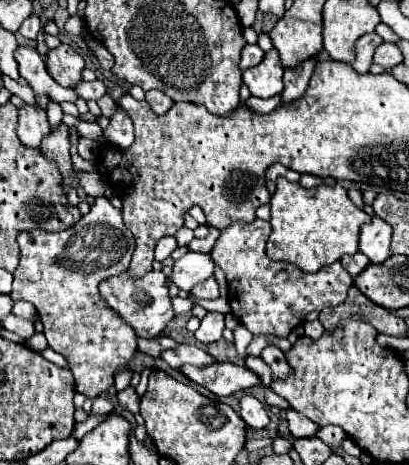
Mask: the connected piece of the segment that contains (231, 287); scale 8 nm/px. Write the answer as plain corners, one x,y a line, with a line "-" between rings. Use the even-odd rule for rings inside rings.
256,219
254,223
232,223
224,229
212,247
214,263
226,273
230,307
240,325
252,335
288,337
288,333
304,321
310,311
336,307
344,303
346,291
352,285
352,275
340,261
322,267
316,273
300,271
288,263
276,263
266,257
266,241
270,237
270,223

